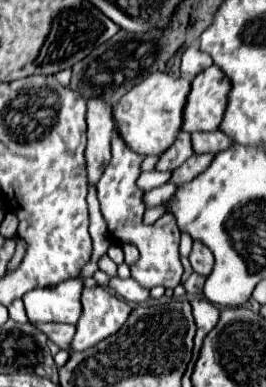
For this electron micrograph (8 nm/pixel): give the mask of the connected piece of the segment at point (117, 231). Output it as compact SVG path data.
M117 122L113 128L111 140L111 162L107 164L99 184L97 184L97 198L101 202L101 212L107 222L109 234L119 244L133 244L139 250L139 260L131 266L131 278L135 278L143 288L165 286L175 288L181 284L183 264L179 260L179 228L173 216L161 216L153 226L143 224L145 214L145 190L137 188L137 178L141 176L141 162L145 160L141 154L133 152L117 132Z

